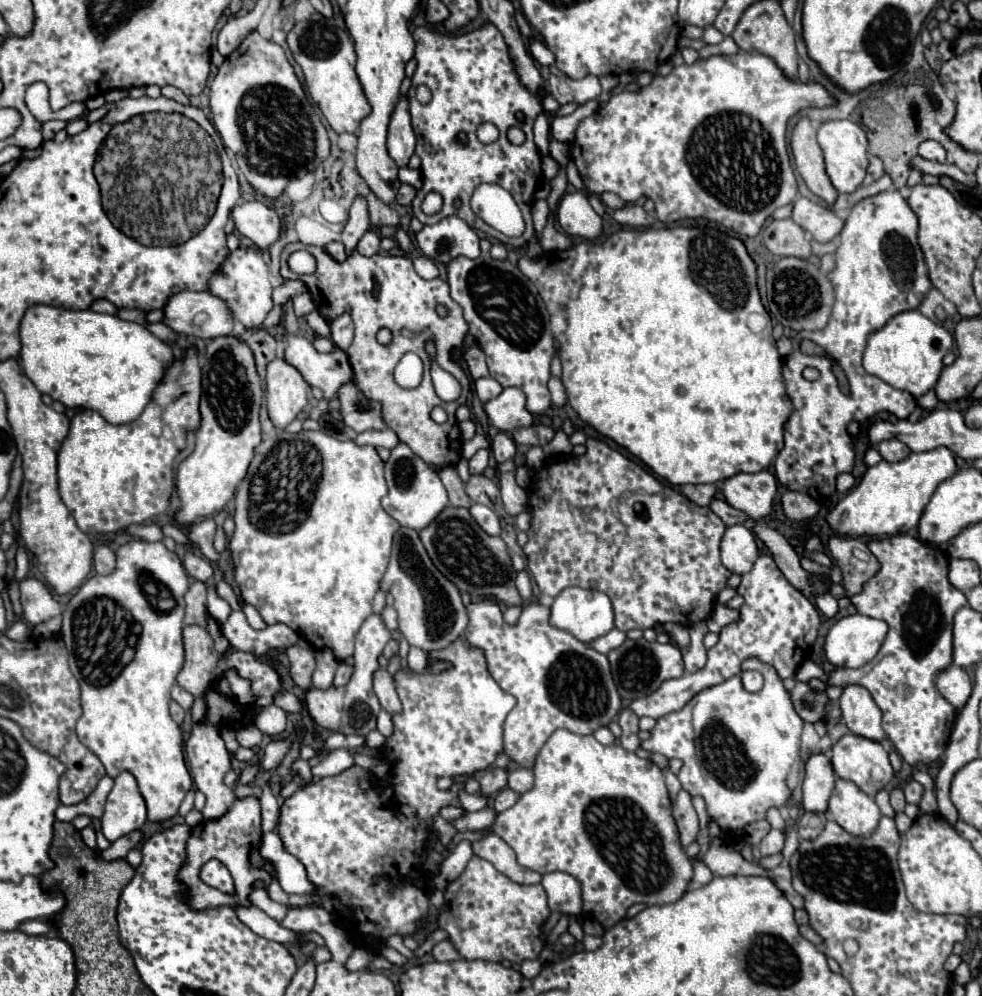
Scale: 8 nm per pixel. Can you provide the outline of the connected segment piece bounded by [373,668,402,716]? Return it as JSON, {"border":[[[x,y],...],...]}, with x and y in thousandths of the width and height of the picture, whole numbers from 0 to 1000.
{"border":[[[387,671],[381,677],[380,691],[387,703],[387,709],[401,719],[401,715],[409,715],[409,707],[405,703],[405,697],[401,693],[401,685],[397,683],[397,677]]]}

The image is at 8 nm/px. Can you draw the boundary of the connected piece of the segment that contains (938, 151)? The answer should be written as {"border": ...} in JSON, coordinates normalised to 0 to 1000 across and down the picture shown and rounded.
{"border":[[[953,141],[939,143],[937,149],[935,149],[935,155],[941,157],[941,159],[945,159],[945,161],[953,161],[953,163],[961,163],[963,161],[963,151]]]}

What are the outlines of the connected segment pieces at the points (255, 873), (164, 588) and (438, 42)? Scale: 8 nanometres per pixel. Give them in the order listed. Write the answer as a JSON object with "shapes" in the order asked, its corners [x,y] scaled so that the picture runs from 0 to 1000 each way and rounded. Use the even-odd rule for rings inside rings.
{"shapes":[[[[251,799],[246,803],[240,803],[234,809],[234,813],[228,819],[224,819],[222,823],[208,823],[202,827],[202,831],[198,829],[196,837],[189,845],[189,863],[187,863],[185,871],[181,873],[181,886],[189,890],[189,908],[196,914],[226,912],[226,910],[238,912],[238,908],[257,910],[253,900],[259,894],[259,888],[265,884],[265,886],[269,886],[269,892],[273,892],[277,886],[277,878],[273,873],[269,873],[269,869],[275,867],[275,863],[265,859],[267,837],[269,837],[267,835],[267,815],[265,815],[265,803],[261,799]],[[216,861],[224,863],[234,873],[234,878],[238,882],[238,890],[240,890],[240,900],[222,896],[204,884],[204,871]]],[[[132,542],[130,546],[122,548],[118,554],[118,572],[112,578],[104,578],[98,576],[94,580],[90,580],[79,594],[73,598],[71,606],[65,610],[63,614],[63,633],[61,633],[61,641],[69,653],[69,665],[71,665],[71,673],[77,679],[77,683],[81,685],[81,693],[84,693],[84,719],[77,725],[77,737],[81,741],[81,745],[86,749],[90,749],[106,767],[108,777],[118,781],[124,773],[130,773],[138,779],[143,795],[149,803],[149,811],[151,811],[151,823],[163,825],[163,823],[171,823],[181,815],[183,805],[187,803],[189,795],[196,791],[196,781],[193,775],[189,771],[187,765],[187,755],[185,755],[185,735],[181,731],[181,727],[173,721],[171,715],[171,707],[173,707],[173,693],[179,685],[179,679],[187,667],[187,649],[185,649],[185,620],[187,620],[187,596],[191,594],[193,584],[191,584],[191,576],[185,568],[185,562],[181,560],[179,554],[171,552],[165,544],[147,544],[147,542]]],[[[495,24],[493,28],[466,36],[456,38],[452,34],[444,34],[436,28],[422,30],[424,42],[424,62],[426,68],[420,76],[420,88],[415,92],[418,100],[418,114],[420,114],[420,129],[426,139],[424,155],[430,159],[430,189],[420,203],[422,217],[430,225],[444,225],[454,217],[466,217],[475,221],[483,231],[489,231],[511,245],[519,247],[534,247],[542,239],[542,217],[540,207],[544,201],[544,193],[552,183],[550,171],[550,155],[542,141],[542,124],[552,112],[552,104],[530,84],[523,64],[517,56],[517,48],[513,44],[511,34],[505,26]],[[434,84],[440,92],[440,100],[436,104],[428,104],[424,100],[424,88]],[[532,112],[534,120],[527,120],[525,114]],[[491,122],[501,122],[509,131],[509,139],[501,145],[491,145],[485,139],[485,129]],[[519,127],[527,127],[536,135],[536,143],[532,147],[523,147],[515,139],[515,131]],[[475,131],[475,143],[466,141],[466,133]],[[491,183],[505,183],[517,193],[521,193],[525,205],[530,207],[534,221],[536,221],[536,237],[517,239],[511,233],[493,225],[479,209],[479,197],[483,189]],[[436,193],[446,193],[452,199],[452,207],[446,215],[434,217],[428,209],[430,199]],[[462,201],[470,201],[470,209],[462,209]]]]}

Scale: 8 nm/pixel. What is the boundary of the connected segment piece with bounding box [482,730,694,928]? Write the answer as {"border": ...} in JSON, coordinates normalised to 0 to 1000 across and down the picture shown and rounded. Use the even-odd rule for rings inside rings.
{"border":[[[566,733],[558,745],[554,747],[554,751],[548,755],[546,759],[546,767],[544,767],[544,789],[542,793],[534,795],[527,805],[509,815],[503,823],[501,829],[493,831],[491,835],[497,837],[505,837],[509,839],[527,859],[527,865],[548,878],[558,878],[558,876],[576,876],[580,880],[585,880],[591,888],[593,888],[593,904],[595,904],[595,910],[593,910],[593,918],[601,924],[607,924],[611,928],[615,928],[615,932],[623,932],[625,928],[629,928],[629,924],[635,922],[637,914],[644,910],[644,908],[658,908],[658,910],[674,910],[674,908],[682,908],[682,906],[688,906],[697,900],[707,876],[705,876],[705,861],[697,855],[697,849],[692,847],[692,839],[690,839],[690,829],[688,829],[688,823],[684,819],[684,803],[682,803],[682,795],[676,787],[676,777],[674,773],[664,765],[664,763],[656,763],[656,761],[650,761],[648,755],[642,755],[642,753],[635,753],[633,749],[629,747],[623,747],[623,749],[613,749],[605,739],[591,739],[591,737],[582,737],[578,733]]]}

